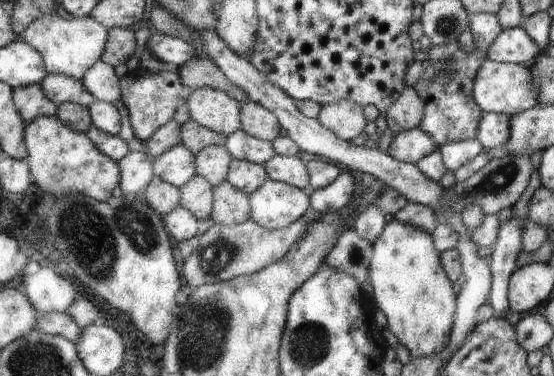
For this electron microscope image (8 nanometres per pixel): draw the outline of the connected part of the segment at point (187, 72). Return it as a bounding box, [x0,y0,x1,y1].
[177,56,249,103]

